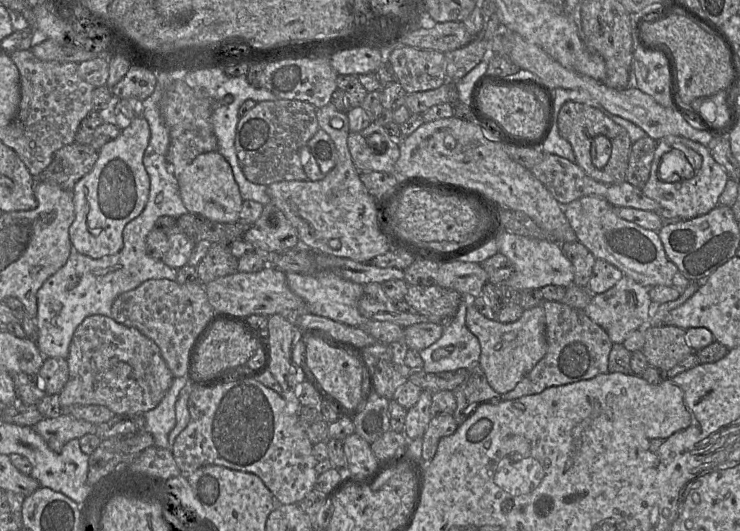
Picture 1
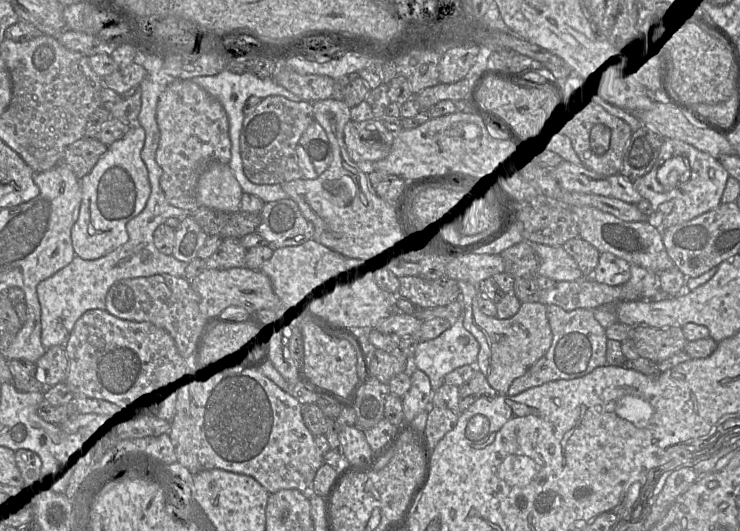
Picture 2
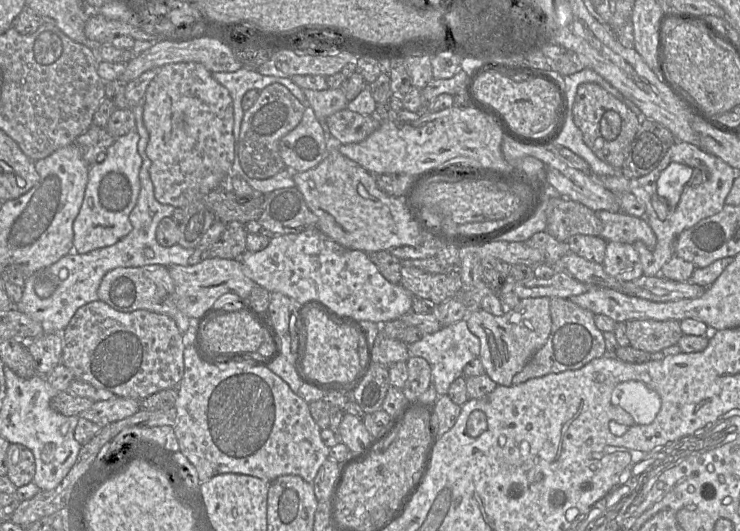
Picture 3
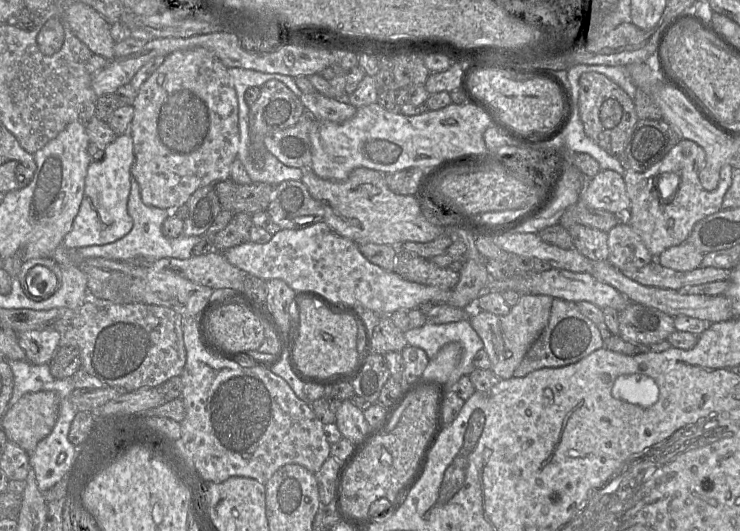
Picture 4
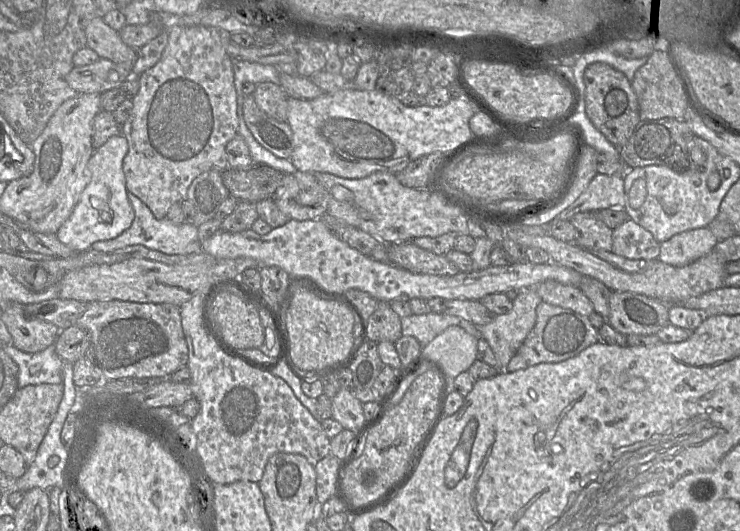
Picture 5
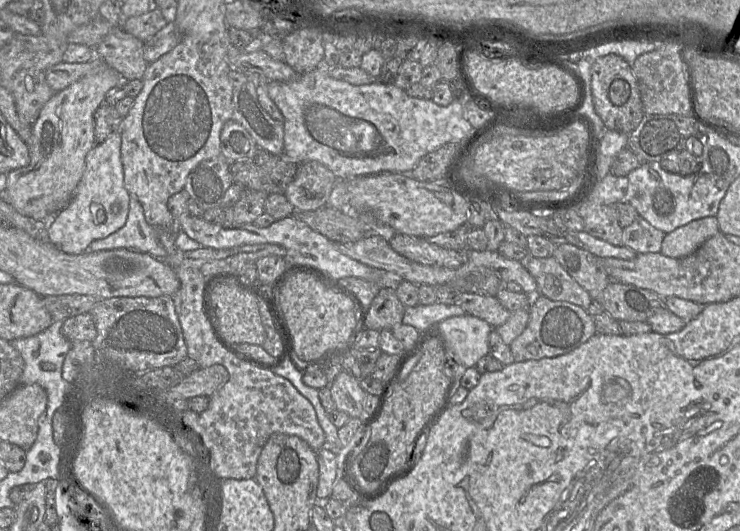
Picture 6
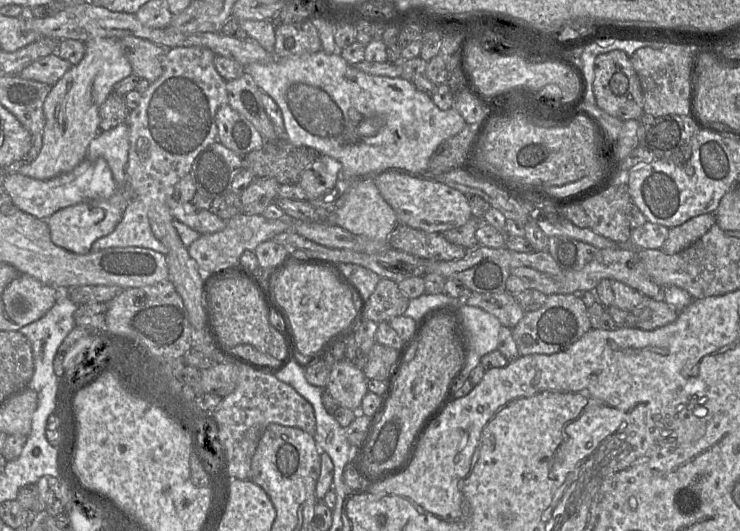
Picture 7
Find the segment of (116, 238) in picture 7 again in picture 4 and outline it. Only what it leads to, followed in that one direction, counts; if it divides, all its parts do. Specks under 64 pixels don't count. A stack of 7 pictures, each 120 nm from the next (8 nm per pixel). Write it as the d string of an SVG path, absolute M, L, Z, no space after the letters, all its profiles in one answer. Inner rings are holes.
M133 177L131 179L127 210L133 219L133 228L126 236L110 244L92 245L70 250L76 251L83 259L105 258L109 260L132 261L146 258L139 263L140 265L149 265L163 258L186 260L193 255L192 250L200 241L201 236L185 236L182 234L176 238L165 237L162 233L162 224L171 211L144 204L141 199L139 185Z

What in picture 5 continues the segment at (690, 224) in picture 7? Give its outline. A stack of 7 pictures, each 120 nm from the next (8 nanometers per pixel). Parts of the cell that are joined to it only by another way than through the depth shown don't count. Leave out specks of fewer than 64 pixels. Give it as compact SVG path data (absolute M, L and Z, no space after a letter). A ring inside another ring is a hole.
M708 227L684 231L660 244L658 259L672 266L686 266L711 252L717 242Z

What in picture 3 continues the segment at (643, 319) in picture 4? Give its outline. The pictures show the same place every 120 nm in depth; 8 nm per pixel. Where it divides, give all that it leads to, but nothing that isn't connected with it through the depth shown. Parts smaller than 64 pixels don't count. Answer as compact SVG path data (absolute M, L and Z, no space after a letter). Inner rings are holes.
M630 320L625 327L630 346L650 353L677 345L683 335L677 320Z

